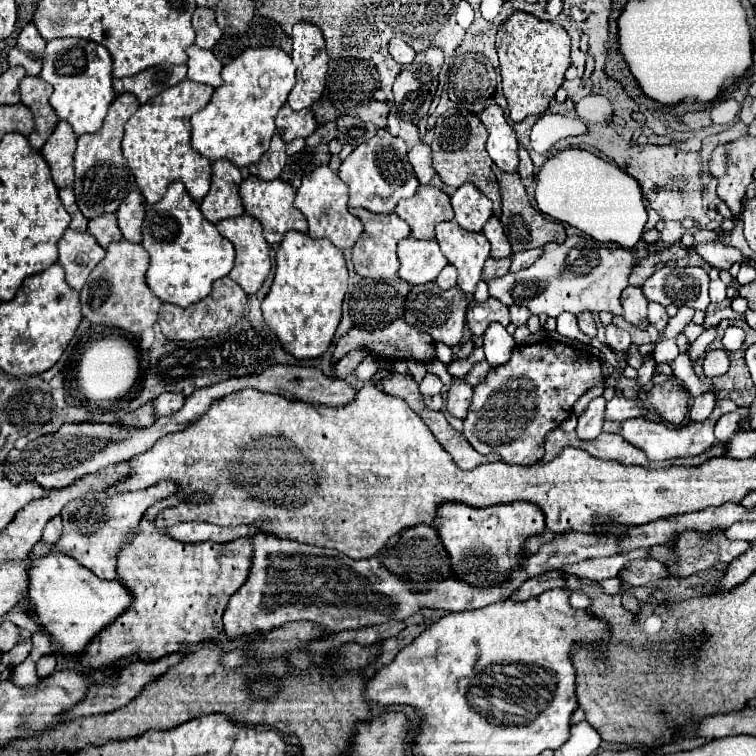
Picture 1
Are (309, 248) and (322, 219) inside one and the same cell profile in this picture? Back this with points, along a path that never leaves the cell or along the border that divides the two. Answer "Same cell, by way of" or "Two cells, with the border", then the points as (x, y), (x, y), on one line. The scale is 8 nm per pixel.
Two cells, with the border (307, 233), (312, 239), (329, 239), (338, 249), (342, 250)

